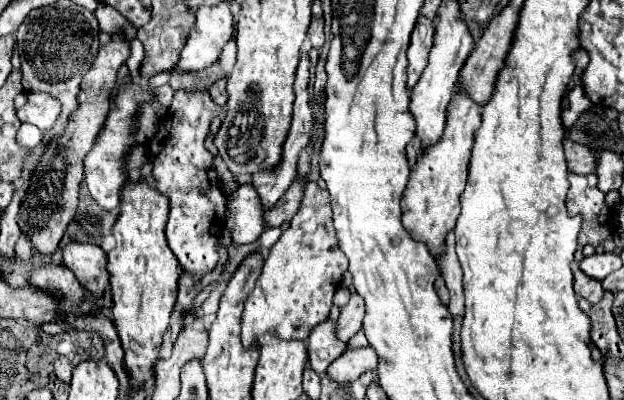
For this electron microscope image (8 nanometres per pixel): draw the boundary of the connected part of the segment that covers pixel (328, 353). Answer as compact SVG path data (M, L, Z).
M325 320L323 324L315 326L307 350L309 350L309 366L320 376L321 383L333 383L327 378L327 366L331 360L339 358L347 350L349 342L343 342L335 336L335 320Z

